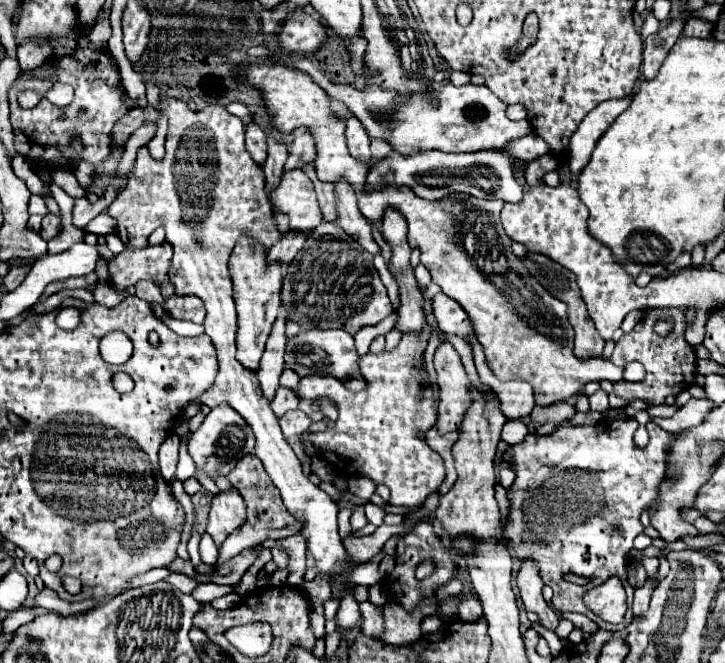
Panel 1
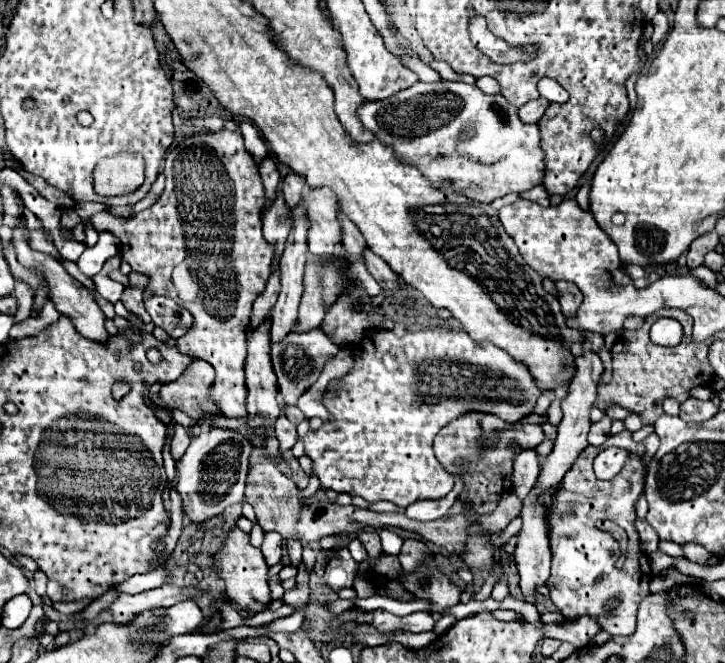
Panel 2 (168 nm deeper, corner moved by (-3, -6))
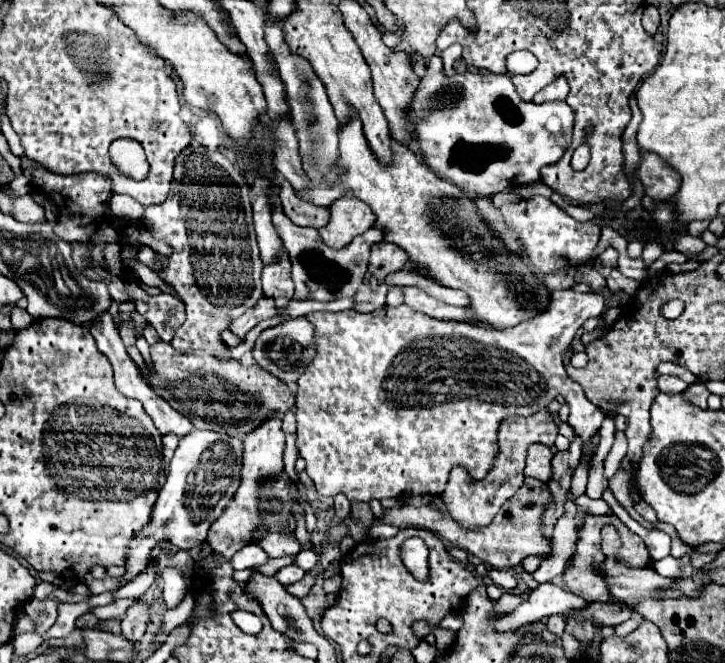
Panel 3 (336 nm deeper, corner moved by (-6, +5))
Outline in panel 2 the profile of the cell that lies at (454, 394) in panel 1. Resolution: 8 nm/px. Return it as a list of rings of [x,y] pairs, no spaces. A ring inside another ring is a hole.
[[[463,415],[461,419],[455,419],[453,423],[449,423],[449,427],[443,427],[439,431],[433,449],[437,461],[445,467],[445,471],[463,477],[463,491],[459,493],[459,501],[467,509],[485,515],[497,507],[501,495],[507,493],[513,485],[511,475],[513,475],[513,461],[517,455],[515,447],[519,447],[521,451],[535,449],[543,439],[545,435],[539,425],[529,425],[529,423],[509,425],[493,415]],[[495,431],[501,431],[501,435],[495,447],[487,451],[491,447]]]

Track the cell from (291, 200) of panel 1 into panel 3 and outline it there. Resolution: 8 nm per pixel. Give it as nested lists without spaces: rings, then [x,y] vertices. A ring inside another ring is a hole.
[[[342,196],[336,202],[332,202],[328,210],[330,210],[330,222],[318,232],[324,244],[330,248],[342,248],[354,236],[368,230],[376,220],[368,204],[364,204],[356,196]]]

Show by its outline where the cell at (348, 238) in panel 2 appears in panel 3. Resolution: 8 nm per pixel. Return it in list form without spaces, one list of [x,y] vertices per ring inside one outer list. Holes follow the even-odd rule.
[[[380,242],[380,244],[374,244],[370,250],[372,250],[372,254],[370,254],[370,266],[368,266],[368,270],[378,280],[378,284],[382,284],[384,278],[390,272],[402,270],[406,266],[408,256],[396,244]]]

